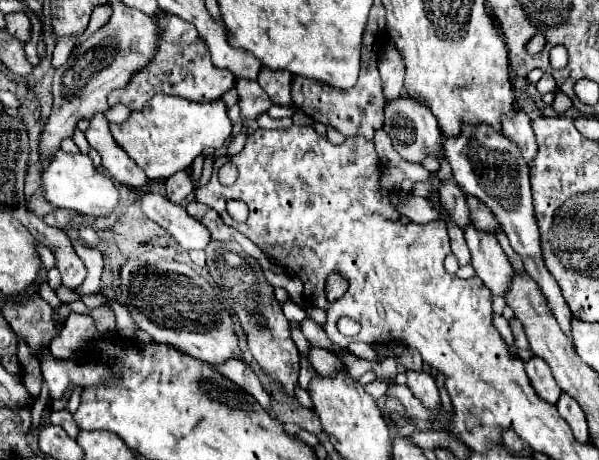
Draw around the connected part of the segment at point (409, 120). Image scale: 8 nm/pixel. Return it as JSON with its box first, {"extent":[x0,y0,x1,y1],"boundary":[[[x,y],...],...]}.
{"extent":[382,96,442,162],"boundary":[[[400,96],[392,102],[386,102],[386,106],[384,106],[384,126],[382,128],[392,138],[392,144],[396,148],[396,152],[410,162],[418,162],[426,154],[438,154],[438,156],[442,154],[440,152],[440,128],[438,128],[436,116],[428,110],[428,106],[424,106],[416,98]]]}

